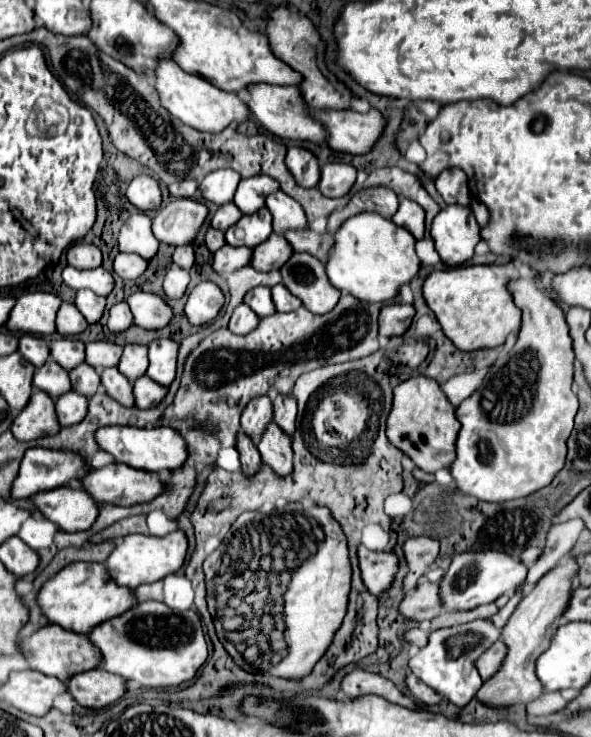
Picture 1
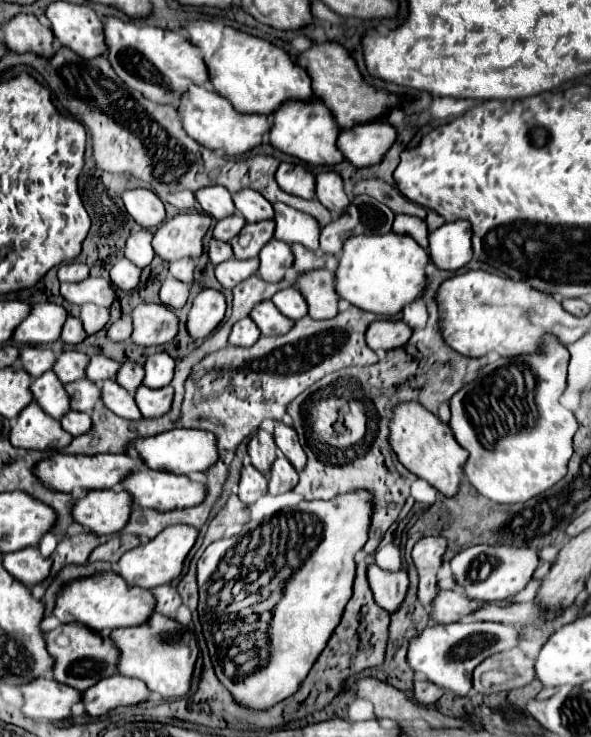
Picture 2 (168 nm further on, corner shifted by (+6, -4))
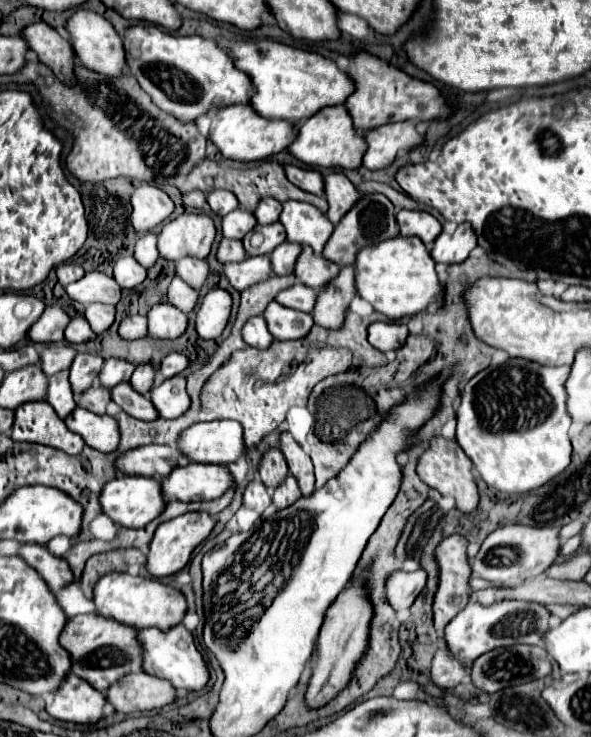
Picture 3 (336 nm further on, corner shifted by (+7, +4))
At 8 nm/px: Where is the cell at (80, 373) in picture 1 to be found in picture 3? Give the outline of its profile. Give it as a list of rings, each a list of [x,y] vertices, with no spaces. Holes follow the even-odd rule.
[[[92,385],[78,397],[78,405],[90,409],[92,413],[104,415],[106,413],[106,403],[110,401],[110,391],[102,385]]]

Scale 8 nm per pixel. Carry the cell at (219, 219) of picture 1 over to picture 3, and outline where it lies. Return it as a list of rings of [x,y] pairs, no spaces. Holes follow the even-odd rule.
[[[236,209],[222,217],[224,237],[230,237],[230,239],[242,239],[254,225],[256,225],[256,217],[250,211]]]

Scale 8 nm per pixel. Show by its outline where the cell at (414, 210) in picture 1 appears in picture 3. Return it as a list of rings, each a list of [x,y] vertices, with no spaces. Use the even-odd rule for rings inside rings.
[[[398,211],[396,213],[398,219],[398,227],[402,235],[416,235],[422,239],[422,243],[426,247],[432,245],[432,241],[440,235],[442,225],[426,211]]]

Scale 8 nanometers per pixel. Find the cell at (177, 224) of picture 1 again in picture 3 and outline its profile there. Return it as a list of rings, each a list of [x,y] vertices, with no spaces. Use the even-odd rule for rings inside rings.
[[[182,213],[162,225],[158,235],[160,257],[176,261],[178,257],[206,257],[216,235],[214,221],[206,213]]]

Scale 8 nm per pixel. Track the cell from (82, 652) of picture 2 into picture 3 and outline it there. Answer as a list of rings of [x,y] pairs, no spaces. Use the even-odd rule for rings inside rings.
[[[94,613],[76,615],[68,619],[60,633],[60,645],[70,653],[70,671],[76,677],[86,679],[98,691],[108,689],[110,683],[118,681],[118,677],[126,673],[142,671],[138,641],[134,641],[134,627],[114,623],[106,617],[96,617]]]

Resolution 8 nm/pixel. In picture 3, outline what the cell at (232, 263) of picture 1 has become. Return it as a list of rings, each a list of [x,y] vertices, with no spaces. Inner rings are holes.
[[[268,255],[246,257],[244,261],[224,265],[224,273],[226,273],[230,285],[236,291],[242,291],[242,289],[270,277],[270,259],[268,259]]]

